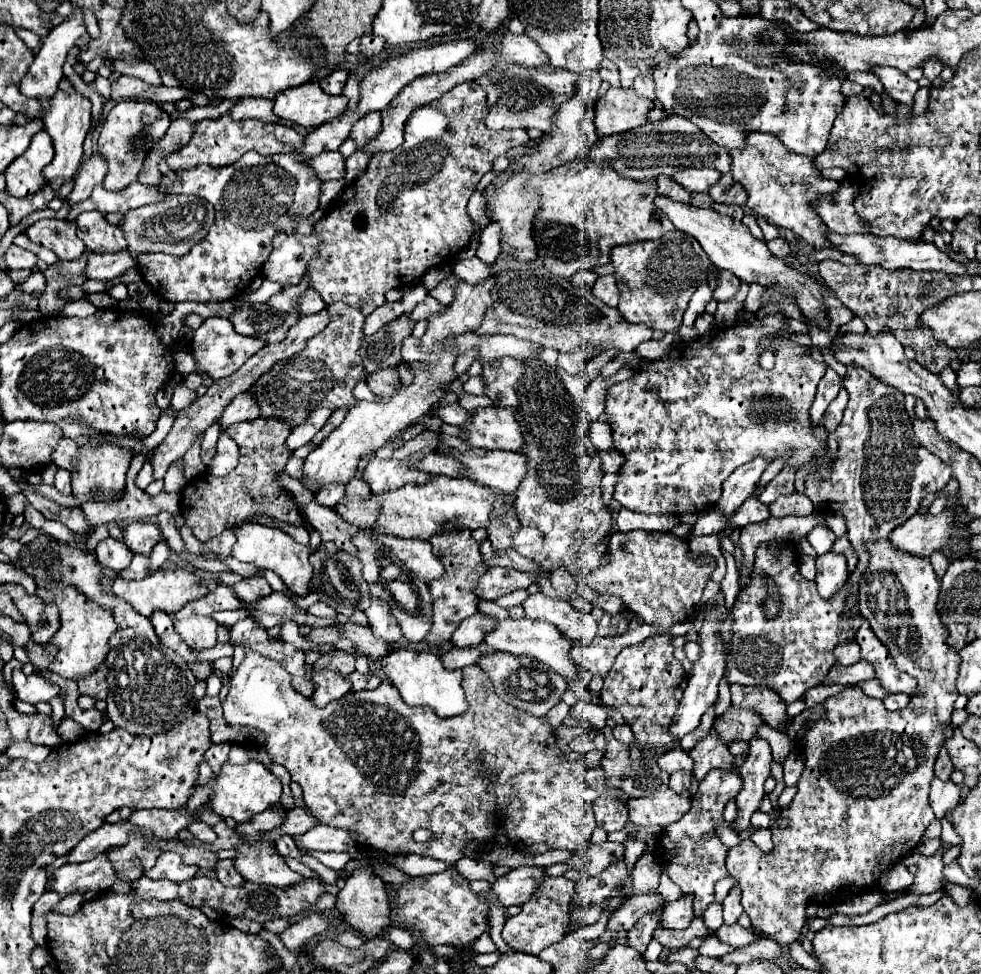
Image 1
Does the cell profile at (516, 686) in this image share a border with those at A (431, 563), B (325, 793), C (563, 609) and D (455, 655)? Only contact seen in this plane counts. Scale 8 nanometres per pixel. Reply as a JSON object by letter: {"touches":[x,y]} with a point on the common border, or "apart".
{"A":"apart","B":{"touches":[501,698]},"C":"apart","D":{"touches":[479,658]}}

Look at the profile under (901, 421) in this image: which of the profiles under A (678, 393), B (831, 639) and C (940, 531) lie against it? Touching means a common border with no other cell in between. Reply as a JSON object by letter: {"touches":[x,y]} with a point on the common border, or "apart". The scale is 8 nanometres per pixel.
{"A":{"touches":[828,477]},"B":{"touches":[846,599]},"C":{"touches":[902,523]}}

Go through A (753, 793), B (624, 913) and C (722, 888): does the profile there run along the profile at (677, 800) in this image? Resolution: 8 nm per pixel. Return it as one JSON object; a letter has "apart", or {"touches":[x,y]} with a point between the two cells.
{"A":"apart","B":"apart","C":"apart"}

